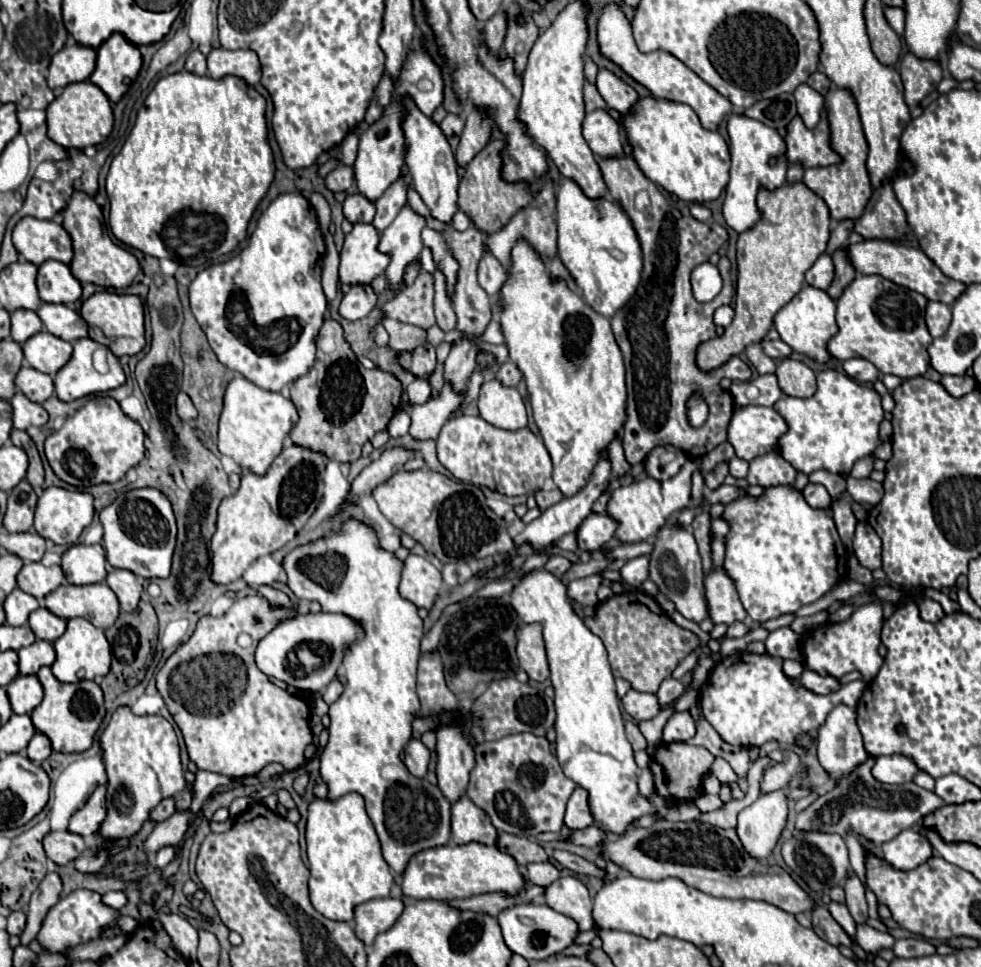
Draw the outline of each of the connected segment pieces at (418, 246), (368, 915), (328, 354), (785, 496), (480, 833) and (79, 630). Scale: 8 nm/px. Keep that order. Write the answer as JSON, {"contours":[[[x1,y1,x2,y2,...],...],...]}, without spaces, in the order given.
{"contours":[[[404,206,396,220,380,234,378,250,390,256,390,264,384,272,384,278,388,282,388,288,396,294,400,292,400,280,406,264,418,258,424,246,420,240,420,232,424,226,426,220,414,214,408,206]],[[378,898,358,904,354,908,354,934,364,942,364,946,372,946,380,932,392,928,402,910,404,902,400,898]],[[330,318,324,320,316,344,316,364,290,386,290,400,300,416,290,438,296,446,322,452,328,460,354,462,360,458,364,442,388,428,390,418,400,408,402,386,388,372,366,370,344,340,342,326]],[[770,486,764,488,762,496,740,496,724,506,724,520,730,524,730,532,726,534,724,570,732,578,748,616,756,622,792,614,800,606,816,602,847,578,848,553,838,538,832,516,828,510,808,506,802,492,792,486]],[[462,796,456,804,452,804,452,840,456,844,480,842,486,846,496,846,496,838,498,838,498,832,492,826,492,822,488,820,488,814,484,810,476,808,476,804,472,804,472,800,468,800,468,796]],[[70,618,66,632,54,642,56,660,52,672,60,682,94,680,96,676,106,676,110,672,110,644,100,628,94,628,84,618]]]}

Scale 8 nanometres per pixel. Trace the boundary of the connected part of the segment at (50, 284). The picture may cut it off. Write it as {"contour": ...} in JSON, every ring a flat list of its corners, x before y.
{"contour":[[46,260,38,266,38,292,42,302,70,304,82,296,80,282,72,276,70,268,56,260]]}

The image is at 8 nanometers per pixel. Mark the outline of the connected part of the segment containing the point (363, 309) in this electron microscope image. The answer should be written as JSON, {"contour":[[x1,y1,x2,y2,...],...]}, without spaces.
{"contour":[[352,286,350,292,342,296,338,312,346,320,360,320,374,310,376,302,378,298,370,286]]}

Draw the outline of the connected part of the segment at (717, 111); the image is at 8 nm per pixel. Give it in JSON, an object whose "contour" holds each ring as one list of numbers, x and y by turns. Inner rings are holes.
{"contour":[[616,4,606,6,600,20,598,20,598,44,600,44,600,52,606,58,616,62,626,74,630,74,636,82,646,86,652,92,652,96,688,104,698,114,702,126,708,128,708,130,716,130,718,124,734,110,734,106,728,98,718,94,710,84,706,84,700,76,696,76,676,56,672,56,664,50,656,50,656,52,650,52,650,54,640,52,636,48,634,38,632,38,632,26,630,26,630,22,626,20,626,16,622,14,622,10]]}

